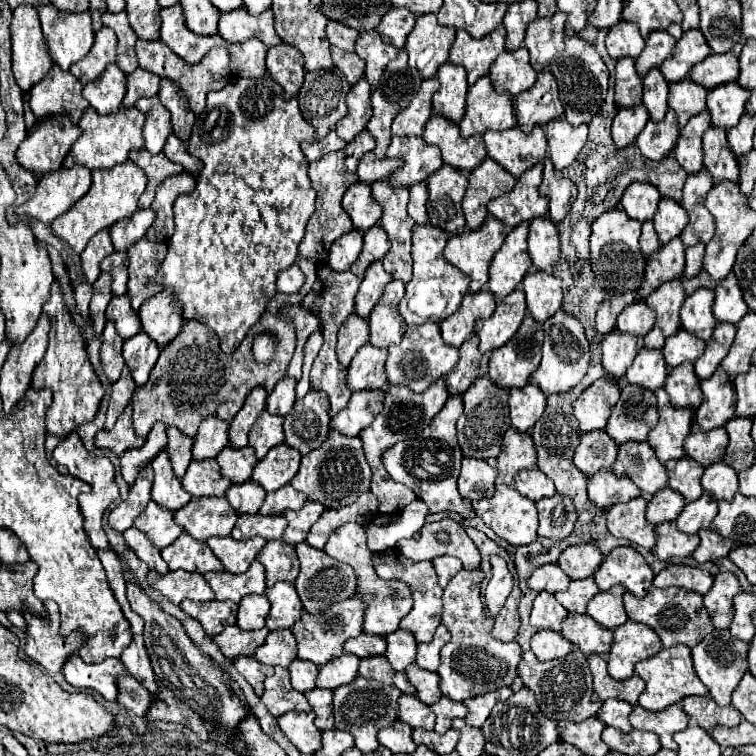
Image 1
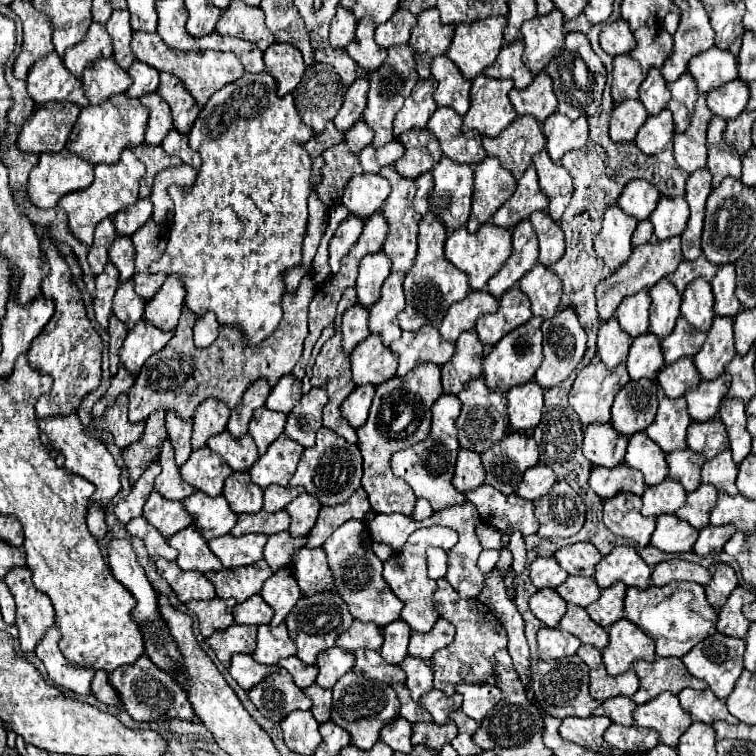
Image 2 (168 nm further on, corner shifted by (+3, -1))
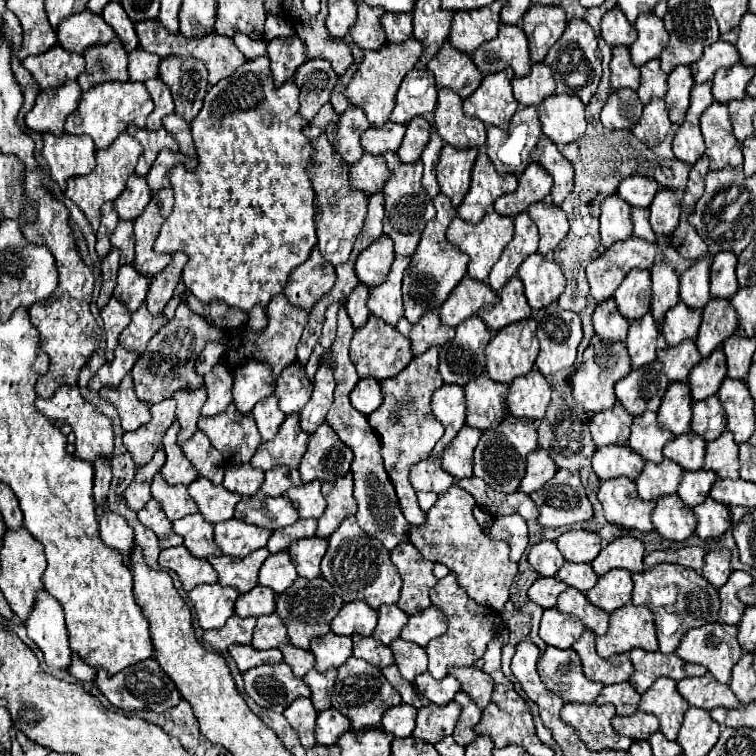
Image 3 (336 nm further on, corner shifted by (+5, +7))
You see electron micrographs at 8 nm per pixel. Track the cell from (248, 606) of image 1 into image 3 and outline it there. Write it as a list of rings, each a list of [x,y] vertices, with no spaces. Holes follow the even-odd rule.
[[[256,585],[248,593],[242,593],[236,599],[236,607],[234,607],[234,613],[238,617],[260,617],[274,611],[276,611],[276,595],[270,587],[262,587],[262,585]]]

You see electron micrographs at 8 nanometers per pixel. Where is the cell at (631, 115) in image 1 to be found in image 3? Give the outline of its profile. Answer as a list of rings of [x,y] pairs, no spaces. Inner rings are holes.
[[[622,89],[622,91],[612,91],[600,119],[604,121],[604,127],[608,129],[632,129],[640,115],[642,115],[642,101],[638,99],[638,93],[632,89]]]

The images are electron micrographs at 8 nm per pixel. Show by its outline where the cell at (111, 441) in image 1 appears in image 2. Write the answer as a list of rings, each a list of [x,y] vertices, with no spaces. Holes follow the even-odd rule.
[[[118,395],[118,401],[114,405],[110,405],[102,419],[94,421],[94,425],[98,429],[104,429],[108,433],[114,435],[114,441],[120,449],[126,449],[130,443],[138,441],[142,437],[144,431],[144,423],[130,423],[128,421],[128,397]]]

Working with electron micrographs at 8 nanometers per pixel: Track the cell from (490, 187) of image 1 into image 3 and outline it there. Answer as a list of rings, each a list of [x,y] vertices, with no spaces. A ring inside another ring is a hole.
[[[480,153],[476,157],[476,165],[472,169],[472,183],[466,199],[458,207],[458,217],[468,223],[480,223],[480,219],[490,211],[492,203],[506,195],[516,191],[518,179],[512,173],[496,173],[492,167],[492,161],[486,153]]]

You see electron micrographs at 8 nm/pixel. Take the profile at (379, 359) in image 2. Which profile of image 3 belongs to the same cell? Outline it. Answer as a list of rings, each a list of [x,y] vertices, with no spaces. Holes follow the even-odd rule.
[[[370,315],[368,323],[354,331],[354,337],[350,341],[350,359],[356,365],[360,377],[372,377],[372,379],[382,381],[382,379],[388,379],[400,373],[412,361],[412,353],[410,353],[408,339],[404,339],[396,331],[396,327]]]

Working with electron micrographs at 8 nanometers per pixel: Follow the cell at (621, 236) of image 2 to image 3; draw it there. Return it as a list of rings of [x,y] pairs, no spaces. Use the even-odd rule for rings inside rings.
[[[610,195],[600,205],[600,237],[602,247],[608,249],[616,241],[624,241],[632,235],[632,217],[630,205],[618,195]]]

